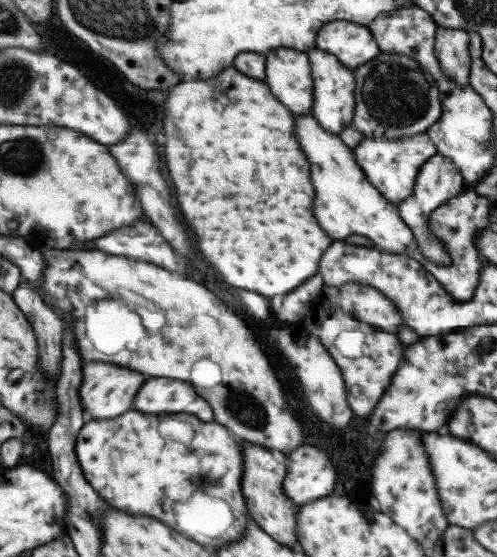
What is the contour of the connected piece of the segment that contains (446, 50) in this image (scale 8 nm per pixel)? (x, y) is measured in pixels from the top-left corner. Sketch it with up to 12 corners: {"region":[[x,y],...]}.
{"region":[[437,27],[434,53],[441,72],[469,85],[468,32]]}

